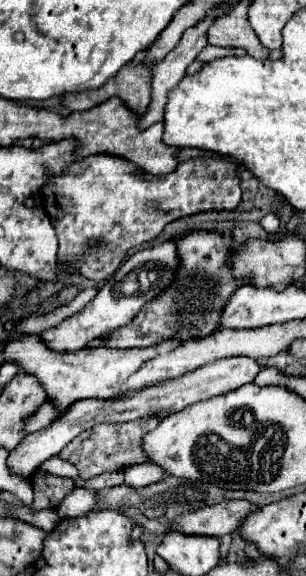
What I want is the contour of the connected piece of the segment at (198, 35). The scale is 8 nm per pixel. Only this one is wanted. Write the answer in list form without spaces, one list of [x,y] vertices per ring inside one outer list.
[[[206,17],[202,23],[190,27],[180,43],[152,67],[152,99],[148,105],[148,111],[138,117],[138,125],[144,131],[144,127],[162,121],[164,119],[164,105],[166,105],[166,95],[172,91],[178,81],[186,75],[186,67],[196,59],[196,55],[208,45],[206,43],[206,29],[212,25],[214,19]]]

